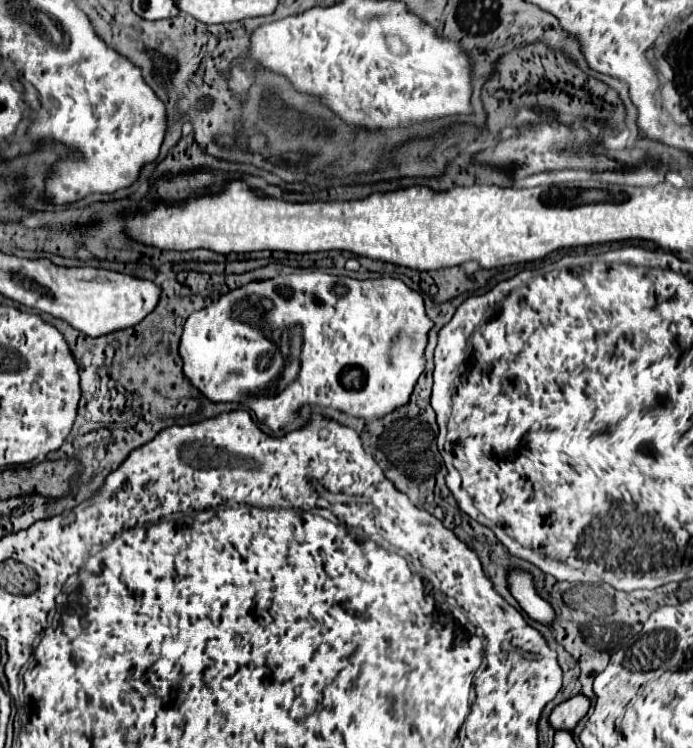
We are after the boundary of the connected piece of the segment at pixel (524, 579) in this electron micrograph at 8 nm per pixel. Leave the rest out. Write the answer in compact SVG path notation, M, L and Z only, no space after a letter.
M511 569L507 581L509 581L511 595L517 599L521 609L533 621L539 621L547 627L551 627L555 623L555 609L551 607L551 603L547 603L543 597L539 597L539 593L535 591L531 573L527 573L523 569Z

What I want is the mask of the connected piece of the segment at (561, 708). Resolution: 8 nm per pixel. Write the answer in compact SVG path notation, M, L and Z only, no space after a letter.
M575 695L553 709L549 723L555 731L573 731L575 725L587 715L587 711L589 699L585 695Z

